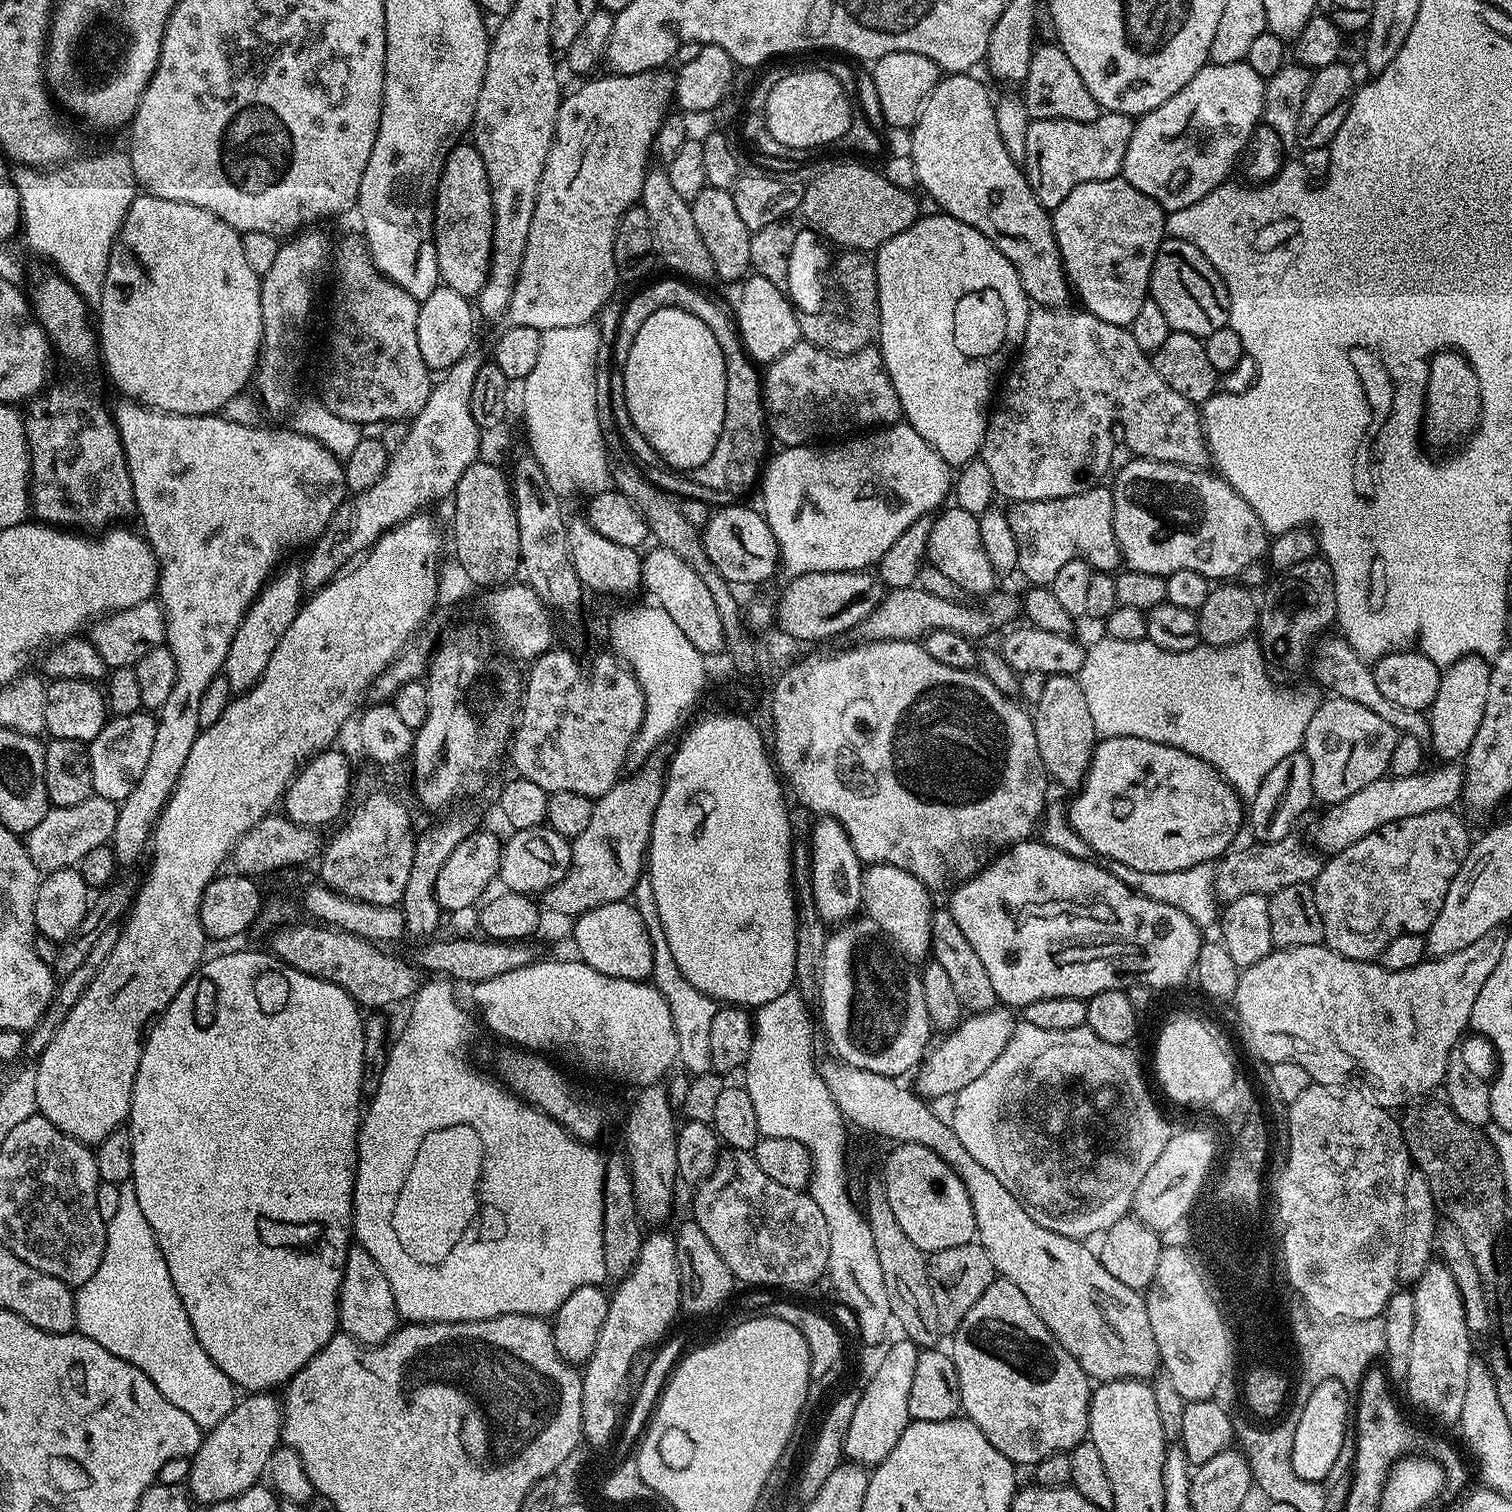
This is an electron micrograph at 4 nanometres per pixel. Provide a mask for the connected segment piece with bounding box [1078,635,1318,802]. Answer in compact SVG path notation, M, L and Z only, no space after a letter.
M1105 635L1097 644L1087 645L1078 679L1082 686L1082 694L1086 694L1086 706L1090 710L1090 718L1094 718L1094 730L1097 737L1133 736L1134 738L1146 738L1150 742L1162 742L1178 750L1186 750L1186 754L1194 754L1194 758L1202 758L1202 762L1214 766L1214 770L1218 770L1220 777L1240 795L1240 799L1250 802L1254 794L1258 794L1258 786L1262 786L1262 778L1266 778L1266 774L1270 774L1270 770L1274 770L1274 766L1278 766L1282 758L1303 749L1306 726L1310 726L1310 718L1314 718L1314 710L1318 703L1317 697L1291 696L1290 693L1283 692L1278 685L1272 684L1271 678L1268 677L1268 668L1264 663L1266 663L1266 657L1260 647L1259 639L1256 638L1223 644L1217 648L1201 646L1185 652L1171 652L1162 650L1162 646L1154 646L1154 642L1149 640L1118 642L1118 638Z

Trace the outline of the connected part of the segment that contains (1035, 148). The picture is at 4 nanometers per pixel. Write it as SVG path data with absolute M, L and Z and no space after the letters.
M1104 112L1094 122L1032 120L1026 130L1026 158L1022 161L1038 202L1054 210L1082 182L1114 180L1124 171L1126 146L1130 146L1133 117L1121 112Z

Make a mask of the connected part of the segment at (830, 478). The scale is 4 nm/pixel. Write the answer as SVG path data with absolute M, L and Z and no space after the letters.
M907 422L884 426L871 434L860 434L837 444L840 444L837 448L816 448L820 446L790 448L784 446L779 449L780 453L776 457L773 455L765 463L762 469L762 479L758 484L758 489L760 488L761 494L764 495L762 515L768 521L770 530L776 539L779 563L782 565L783 571L784 568L788 571L789 577L801 576L807 572L858 572L871 569L873 566L879 565L882 554L886 554L886 550L890 550L890 546L894 546L894 542L898 542L898 538L902 538L902 534L906 534L906 530L910 530L910 526L914 526L914 522L935 513L945 503L943 500L949 499L950 489L954 483L950 465Z

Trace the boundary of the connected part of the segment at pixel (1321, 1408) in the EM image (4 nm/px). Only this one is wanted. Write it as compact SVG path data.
M1323 1380L1321 1384L1314 1385L1307 1395L1300 1404L1301 1416L1294 1430L1292 1465L1300 1480L1324 1482L1332 1468L1334 1472L1338 1465L1338 1450L1342 1450L1342 1438L1350 1426L1350 1394L1342 1382Z

